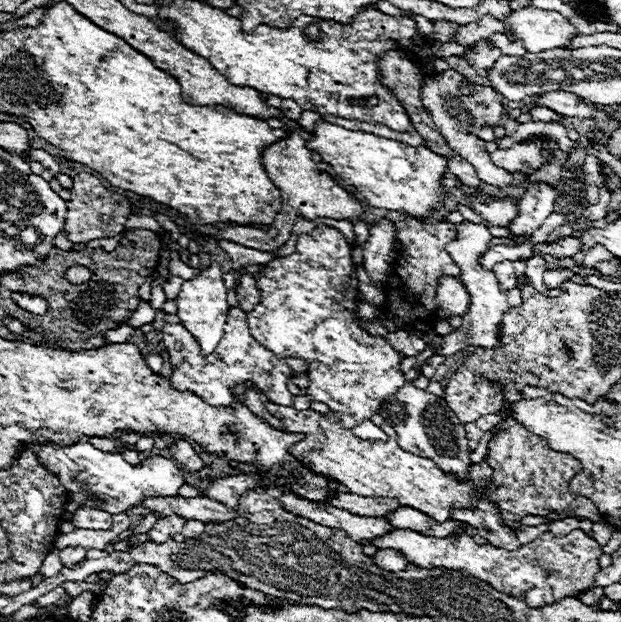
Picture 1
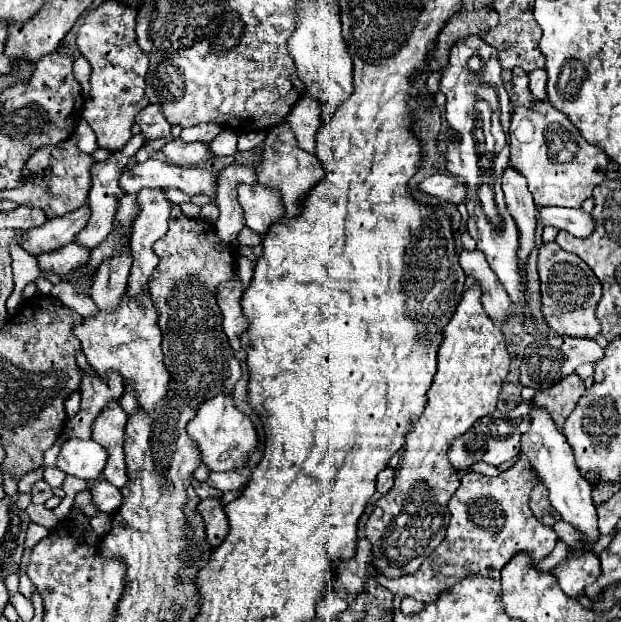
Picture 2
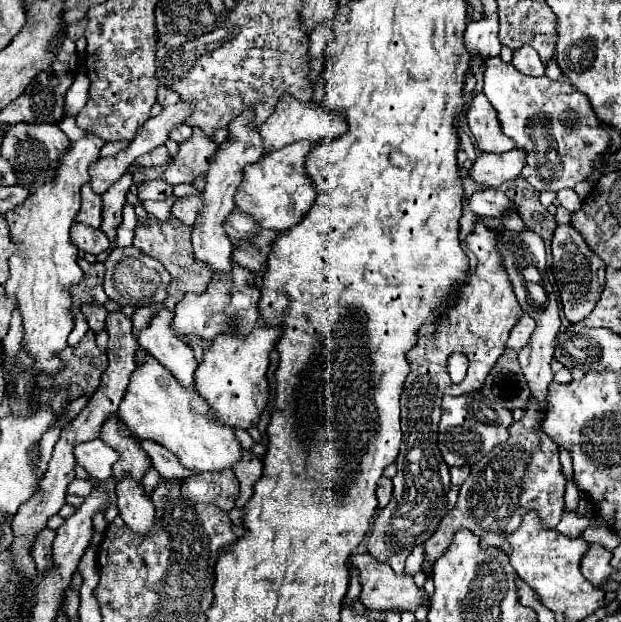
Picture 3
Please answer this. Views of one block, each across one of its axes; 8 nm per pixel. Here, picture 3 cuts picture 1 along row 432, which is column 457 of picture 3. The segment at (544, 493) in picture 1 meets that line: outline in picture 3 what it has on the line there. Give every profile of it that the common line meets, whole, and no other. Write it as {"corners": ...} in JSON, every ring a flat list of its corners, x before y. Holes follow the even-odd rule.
{"corners":[[530,396,522,420,510,426,510,440,498,444,488,456,472,466,466,482,460,488,454,508,446,512,438,532,426,540,422,570,426,574,432,572,432,564,444,554,444,550,448,550,458,530,470,530,476,534,482,550,492,546,510,554,510,544,506,538,520,526,522,518,530,510,538,512,538,518,542,518,546,528,556,528,564,510,564,488,566,478,560,470,558,446,542,430,538,404]]}

